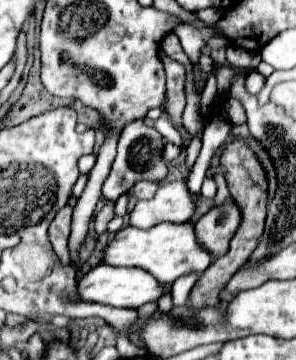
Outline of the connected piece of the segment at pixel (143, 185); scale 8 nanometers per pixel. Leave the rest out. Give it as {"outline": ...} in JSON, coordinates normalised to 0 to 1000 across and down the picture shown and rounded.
{"outline":[[[473,503],[473,508],[459,508],[453,514],[453,547],[459,553],[514,553],[520,547],[520,536],[527,536],[527,525],[534,525],[534,514],[527,508],[507,508],[507,503]]]}

